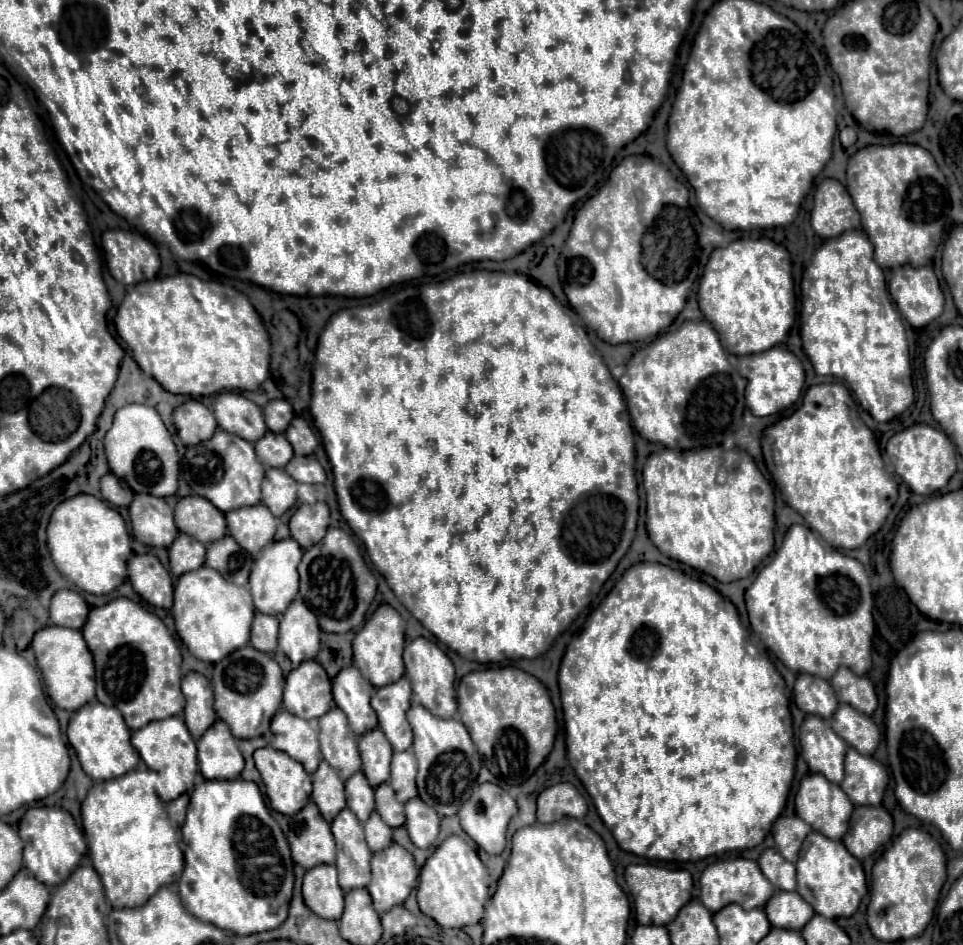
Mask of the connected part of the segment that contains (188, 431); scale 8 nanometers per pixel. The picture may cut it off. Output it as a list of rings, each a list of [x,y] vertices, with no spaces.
[[[189,400],[189,402],[181,404],[179,408],[175,408],[173,422],[177,428],[177,436],[187,446],[195,446],[195,444],[211,438],[211,434],[217,428],[213,412],[209,412],[209,408],[205,408],[197,400]]]

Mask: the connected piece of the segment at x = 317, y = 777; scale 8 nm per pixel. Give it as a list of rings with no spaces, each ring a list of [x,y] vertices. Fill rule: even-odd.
[[[325,760],[319,764],[317,772],[311,778],[313,778],[311,800],[319,806],[319,812],[323,814],[323,818],[327,818],[327,822],[333,822],[339,810],[347,806],[343,780]]]

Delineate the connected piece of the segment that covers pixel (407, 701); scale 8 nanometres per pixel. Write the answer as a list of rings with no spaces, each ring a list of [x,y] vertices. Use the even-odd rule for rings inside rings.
[[[401,678],[395,684],[383,686],[371,698],[371,706],[379,716],[379,728],[385,732],[393,750],[407,750],[413,742],[413,732],[407,722],[407,710],[411,708],[411,684]]]

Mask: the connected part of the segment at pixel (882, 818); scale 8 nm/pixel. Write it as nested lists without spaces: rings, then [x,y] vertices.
[[[857,806],[851,816],[849,832],[843,838],[843,844],[855,858],[869,858],[879,846],[889,842],[893,834],[893,818],[881,806]]]

